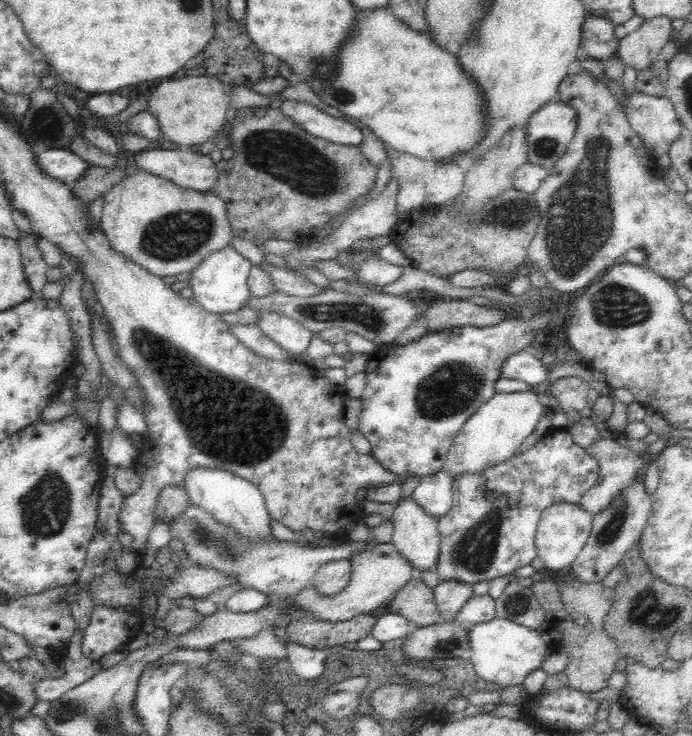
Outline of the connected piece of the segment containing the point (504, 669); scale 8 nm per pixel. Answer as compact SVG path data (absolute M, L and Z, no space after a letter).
M498 616L488 622L478 622L470 626L466 638L470 643L470 662L475 669L475 675L498 685L498 689L522 685L526 676L540 669L544 658L551 654L539 631L530 630Z

